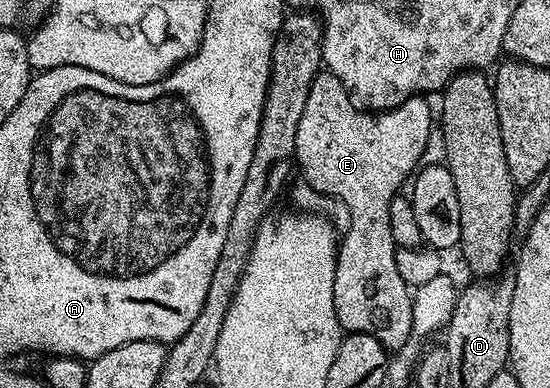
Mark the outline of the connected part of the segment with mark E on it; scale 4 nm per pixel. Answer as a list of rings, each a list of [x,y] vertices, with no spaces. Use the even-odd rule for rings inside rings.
[[[330,73],[317,75],[312,82],[310,97],[306,97],[306,109],[302,109],[302,121],[298,121],[295,166],[302,178],[322,194],[341,198],[350,209],[350,227],[343,232],[336,253],[336,272],[332,290],[332,314],[348,333],[373,335],[373,337],[396,353],[413,338],[412,312],[413,292],[398,274],[396,242],[390,233],[390,201],[401,194],[400,186],[409,182],[410,176],[421,166],[420,158],[434,135],[434,111],[423,94],[412,95],[401,107],[389,111],[361,111],[350,101],[342,81]]]

